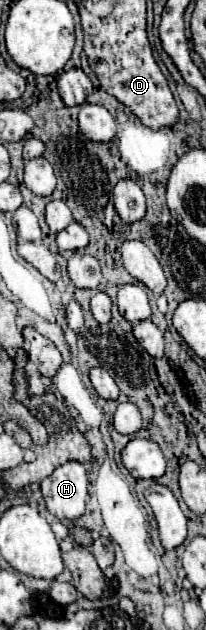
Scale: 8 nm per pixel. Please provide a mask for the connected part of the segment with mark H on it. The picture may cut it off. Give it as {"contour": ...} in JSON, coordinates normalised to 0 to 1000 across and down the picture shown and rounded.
{"contour":[[[320,733],[194,765],[204,790],[243,816],[291,825],[369,825],[427,794],[427,749],[388,733]]]}

